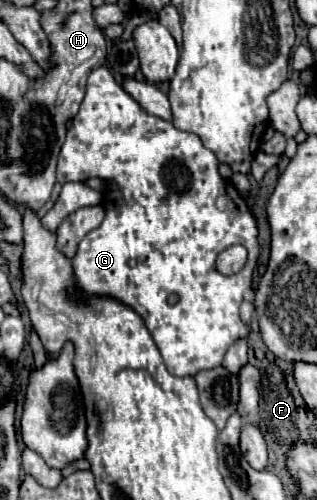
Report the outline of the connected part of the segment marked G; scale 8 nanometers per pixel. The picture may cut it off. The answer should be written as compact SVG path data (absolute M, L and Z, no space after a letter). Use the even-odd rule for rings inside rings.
M101 66L89 74L85 98L67 132L57 164L59 184L85 182L95 176L107 180L111 188L103 196L107 210L105 220L79 242L73 258L79 286L87 294L111 296L133 308L143 318L171 374L193 376L199 370L219 366L225 350L249 332L239 318L239 306L251 288L259 244L255 218L239 192L219 176L215 154L207 150L195 134L177 130L169 120L149 116L139 102L121 88L111 72ZM233 244L245 246L249 260L235 276L221 276L215 270L215 258ZM171 292L179 294L175 306L167 304Z

